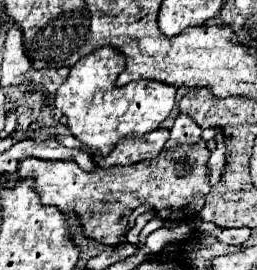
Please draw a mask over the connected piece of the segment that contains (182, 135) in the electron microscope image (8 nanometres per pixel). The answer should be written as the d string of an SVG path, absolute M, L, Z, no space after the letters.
M180 114L170 130L170 138L168 138L166 148L174 148L180 144L196 144L200 140L200 134L202 134L202 128L190 116Z

